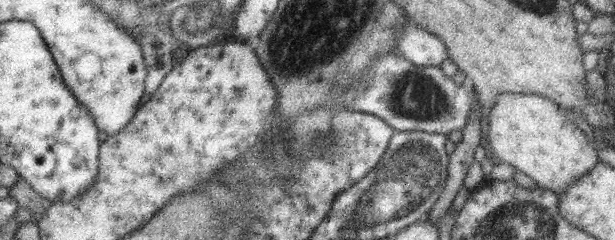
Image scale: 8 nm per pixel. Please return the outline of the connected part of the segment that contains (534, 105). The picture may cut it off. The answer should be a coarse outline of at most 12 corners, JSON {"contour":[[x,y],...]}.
{"contour":[[502,92],[495,158],[561,193],[599,162],[553,100]]}

